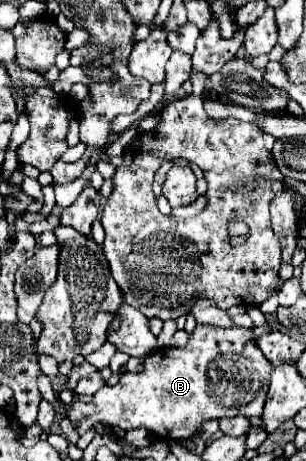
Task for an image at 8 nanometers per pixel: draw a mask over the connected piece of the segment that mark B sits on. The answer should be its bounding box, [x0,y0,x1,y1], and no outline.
[69,324,273,440]

